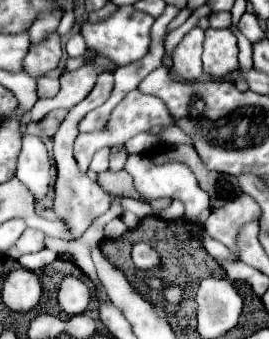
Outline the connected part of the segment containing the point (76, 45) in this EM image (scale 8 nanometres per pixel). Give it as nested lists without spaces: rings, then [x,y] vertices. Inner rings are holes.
[[[75,33],[75,35],[67,41],[65,49],[67,49],[67,55],[69,55],[69,57],[81,57],[81,55],[85,53],[85,39],[83,39],[83,35],[81,35],[81,33]]]

